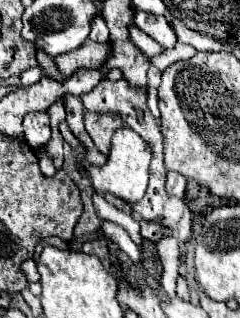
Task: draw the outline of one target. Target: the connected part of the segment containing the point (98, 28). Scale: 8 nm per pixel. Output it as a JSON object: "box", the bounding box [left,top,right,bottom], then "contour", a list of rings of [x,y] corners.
{"box":[88,16,110,42],"contour":[[[96,16],[96,18],[90,22],[90,36],[88,36],[88,38],[94,40],[94,42],[108,42],[110,32],[108,32],[108,28],[106,28],[106,22],[104,22],[100,16]]]}

